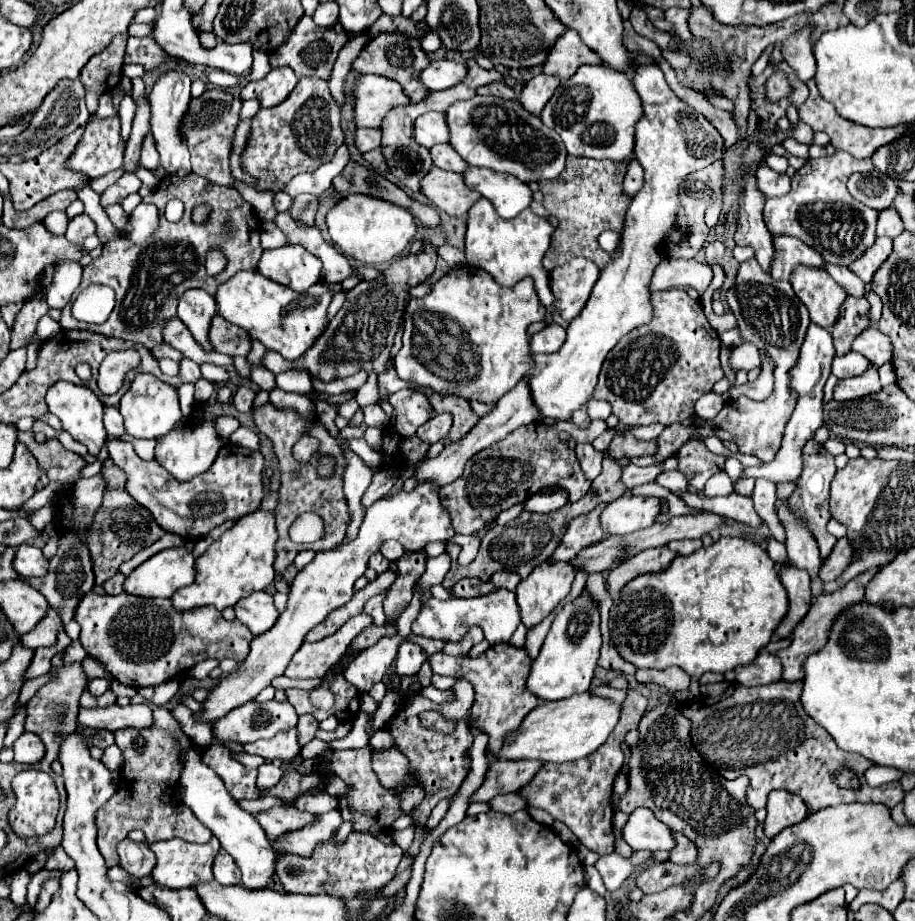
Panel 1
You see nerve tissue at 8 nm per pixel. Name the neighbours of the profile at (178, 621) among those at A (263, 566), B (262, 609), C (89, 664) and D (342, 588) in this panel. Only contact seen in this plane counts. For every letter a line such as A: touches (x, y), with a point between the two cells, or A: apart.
A: touches (193, 608)
B: touches (245, 625)
C: touches (102, 665)
D: touches (249, 650)

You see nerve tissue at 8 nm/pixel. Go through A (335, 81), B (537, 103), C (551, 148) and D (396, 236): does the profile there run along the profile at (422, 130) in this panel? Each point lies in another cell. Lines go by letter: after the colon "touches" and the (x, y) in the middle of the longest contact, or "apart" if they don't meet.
A: apart
B: apart
C: touches (448, 127)
D: apart

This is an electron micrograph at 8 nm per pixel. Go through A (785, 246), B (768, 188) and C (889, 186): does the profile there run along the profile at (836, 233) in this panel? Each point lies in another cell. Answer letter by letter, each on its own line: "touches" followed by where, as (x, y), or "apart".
A: touches (802, 243)
B: touches (783, 195)
C: touches (854, 197)

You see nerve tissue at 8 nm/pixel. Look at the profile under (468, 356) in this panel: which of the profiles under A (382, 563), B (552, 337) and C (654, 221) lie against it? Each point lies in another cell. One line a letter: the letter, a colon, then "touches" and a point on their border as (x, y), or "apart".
A: apart
B: touches (529, 347)
C: touches (533, 365)

